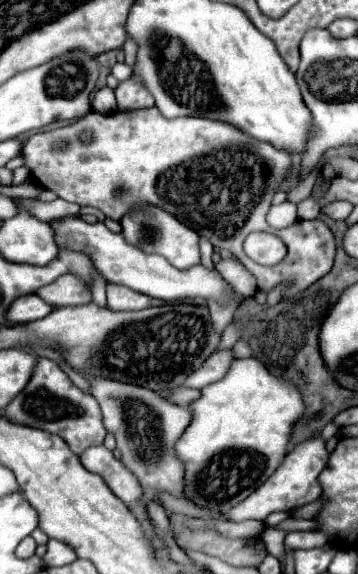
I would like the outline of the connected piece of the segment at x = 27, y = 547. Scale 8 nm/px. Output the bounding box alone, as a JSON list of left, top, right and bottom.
[16,536,36,558]

